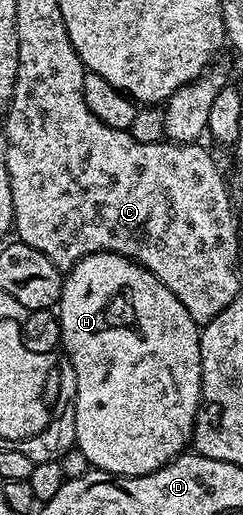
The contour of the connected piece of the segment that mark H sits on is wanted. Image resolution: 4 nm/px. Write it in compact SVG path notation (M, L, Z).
M100 251L83 257L75 266L69 268L61 284L61 300L57 302L55 314L61 318L61 343L64 354L73 366L77 382L75 405L75 446L87 457L90 468L106 471L112 475L146 475L171 460L176 459L190 446L193 438L193 422L197 419L197 408L201 406L201 332L199 325L183 309L183 301L159 281L145 267L134 263L126 255L116 255L110 251Z

